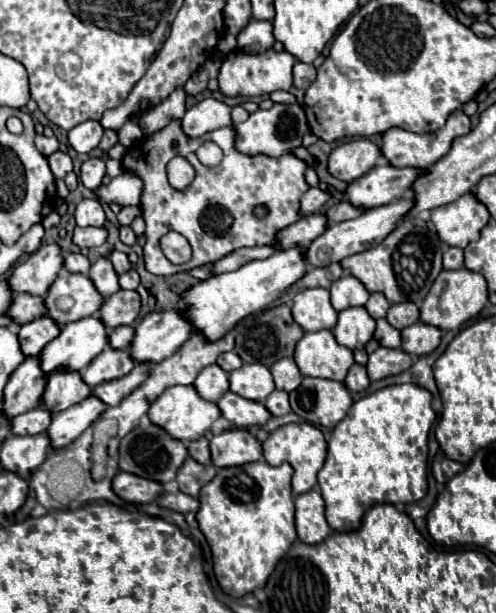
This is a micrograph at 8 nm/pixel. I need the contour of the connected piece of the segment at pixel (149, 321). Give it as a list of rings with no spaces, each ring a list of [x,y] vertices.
[[[167,308],[147,314],[135,326],[131,356],[135,362],[161,362],[181,348],[181,342],[193,334],[191,322],[179,308]]]

